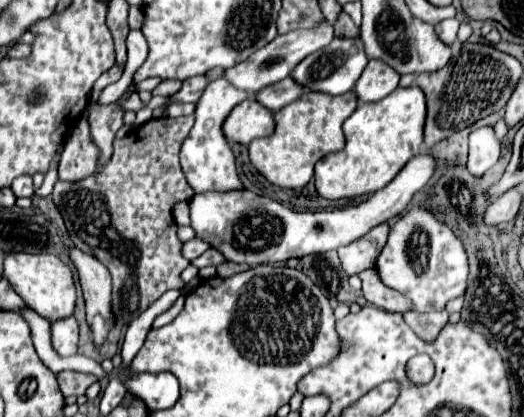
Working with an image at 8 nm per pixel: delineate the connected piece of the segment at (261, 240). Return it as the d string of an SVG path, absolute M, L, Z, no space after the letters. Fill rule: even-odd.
M418 155L406 163L406 167L392 179L392 183L360 205L334 211L316 211L316 213L298 213L278 201L256 195L252 191L208 191L194 193L190 199L190 227L196 231L196 237L210 243L218 249L226 261L248 263L250 267L262 263L278 263L286 259L300 259L312 253L324 253L352 243L354 239L366 235L372 227L404 213L414 197L436 169L436 161L430 155Z

